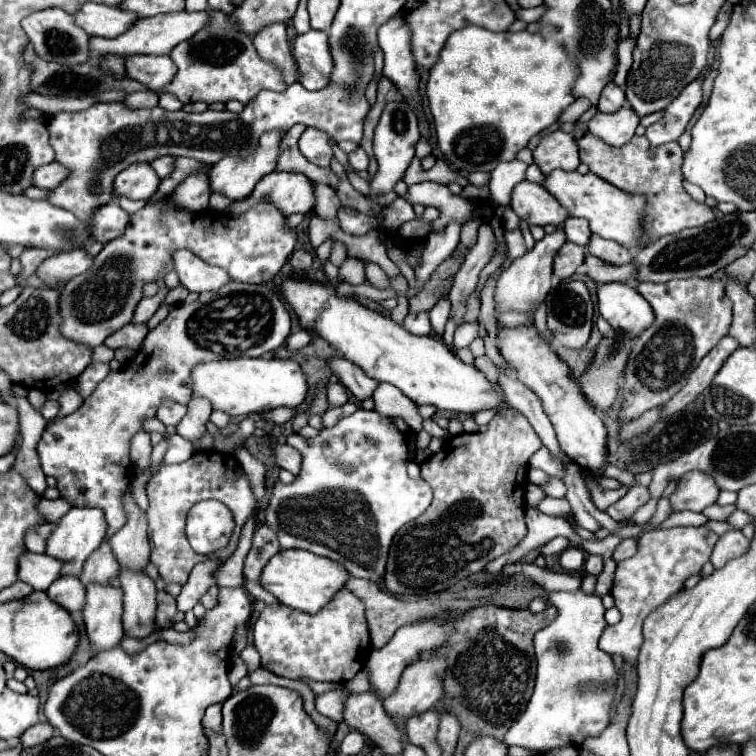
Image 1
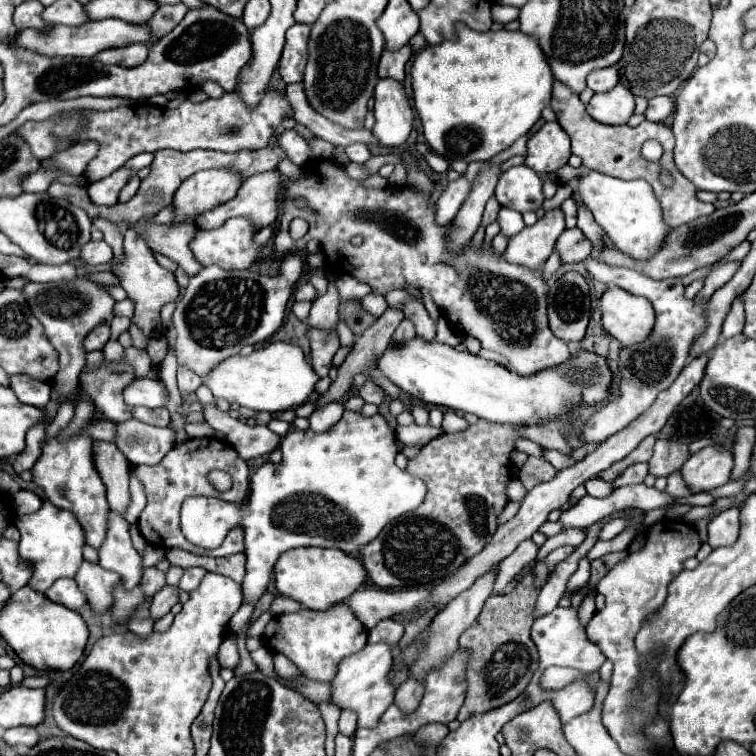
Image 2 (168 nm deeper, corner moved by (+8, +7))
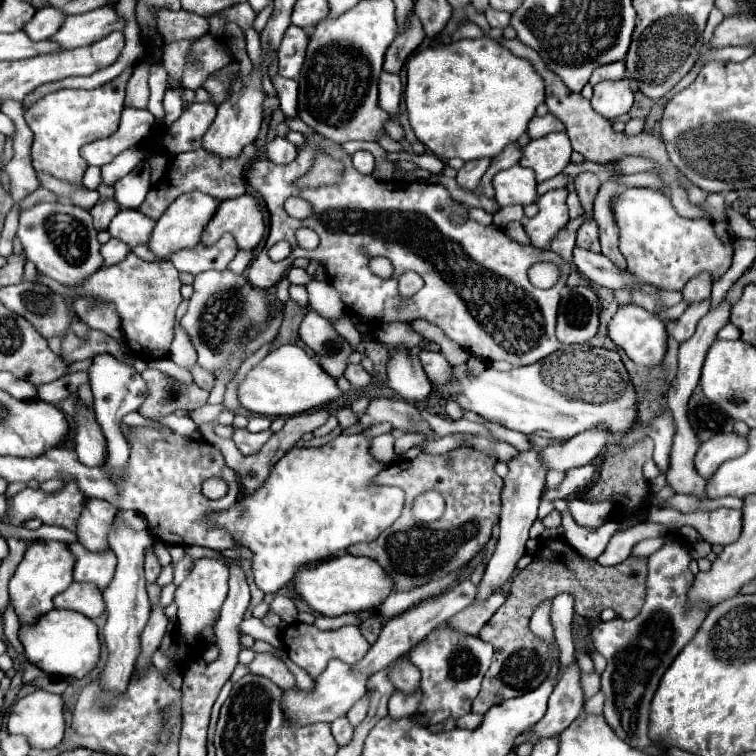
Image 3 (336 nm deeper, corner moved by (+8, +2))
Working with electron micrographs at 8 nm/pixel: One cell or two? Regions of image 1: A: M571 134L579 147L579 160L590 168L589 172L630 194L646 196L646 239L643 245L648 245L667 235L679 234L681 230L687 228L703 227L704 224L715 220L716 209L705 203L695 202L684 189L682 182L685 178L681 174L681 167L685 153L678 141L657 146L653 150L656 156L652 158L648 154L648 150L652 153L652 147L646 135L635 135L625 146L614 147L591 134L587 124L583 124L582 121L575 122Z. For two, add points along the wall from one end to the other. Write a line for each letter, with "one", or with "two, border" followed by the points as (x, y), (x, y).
A: one

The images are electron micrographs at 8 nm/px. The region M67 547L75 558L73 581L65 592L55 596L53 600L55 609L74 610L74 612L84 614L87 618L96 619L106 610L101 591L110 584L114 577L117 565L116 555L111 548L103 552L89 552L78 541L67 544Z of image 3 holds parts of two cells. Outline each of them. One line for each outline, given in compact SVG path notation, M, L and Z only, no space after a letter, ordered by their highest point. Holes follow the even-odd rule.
M78 541L67 544L75 563L73 581L93 583L99 590L104 590L116 571L117 558L111 548L103 552L89 552Z
M72 581L70 587L55 596L55 609L74 610L85 617L96 619L106 610L102 592L93 583Z

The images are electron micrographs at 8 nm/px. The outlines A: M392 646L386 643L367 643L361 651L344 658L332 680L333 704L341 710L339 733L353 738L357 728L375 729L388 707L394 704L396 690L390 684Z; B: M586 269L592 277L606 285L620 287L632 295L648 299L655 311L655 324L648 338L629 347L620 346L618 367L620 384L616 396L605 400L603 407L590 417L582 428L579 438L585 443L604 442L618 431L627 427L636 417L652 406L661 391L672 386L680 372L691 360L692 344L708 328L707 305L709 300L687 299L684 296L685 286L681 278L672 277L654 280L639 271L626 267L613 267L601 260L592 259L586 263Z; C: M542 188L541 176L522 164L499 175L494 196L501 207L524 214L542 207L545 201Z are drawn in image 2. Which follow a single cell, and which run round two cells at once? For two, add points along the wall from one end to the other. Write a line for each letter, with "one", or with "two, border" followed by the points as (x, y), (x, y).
A: two, border (341, 710), (349, 708), (356, 714), (357, 727)
B: one
C: one

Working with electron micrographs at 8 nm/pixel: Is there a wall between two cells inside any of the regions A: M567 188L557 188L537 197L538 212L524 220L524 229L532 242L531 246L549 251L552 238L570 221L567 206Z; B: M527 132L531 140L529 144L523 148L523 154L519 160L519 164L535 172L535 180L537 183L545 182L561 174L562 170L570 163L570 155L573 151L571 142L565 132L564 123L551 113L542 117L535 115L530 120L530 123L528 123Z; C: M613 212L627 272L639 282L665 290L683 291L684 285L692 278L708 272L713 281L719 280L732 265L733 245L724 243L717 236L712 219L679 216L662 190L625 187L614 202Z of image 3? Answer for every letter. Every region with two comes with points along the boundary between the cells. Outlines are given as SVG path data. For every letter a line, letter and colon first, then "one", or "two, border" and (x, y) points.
A: one
B: two, border (564, 132), (553, 131), (541, 137), (531, 139)
C: one

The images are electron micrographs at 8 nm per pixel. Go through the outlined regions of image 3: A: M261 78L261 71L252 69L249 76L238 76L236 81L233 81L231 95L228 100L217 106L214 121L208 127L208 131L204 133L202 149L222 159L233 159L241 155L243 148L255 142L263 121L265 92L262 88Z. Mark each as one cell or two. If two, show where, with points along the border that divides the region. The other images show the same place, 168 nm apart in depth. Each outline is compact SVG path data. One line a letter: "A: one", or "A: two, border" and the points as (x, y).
A: one

